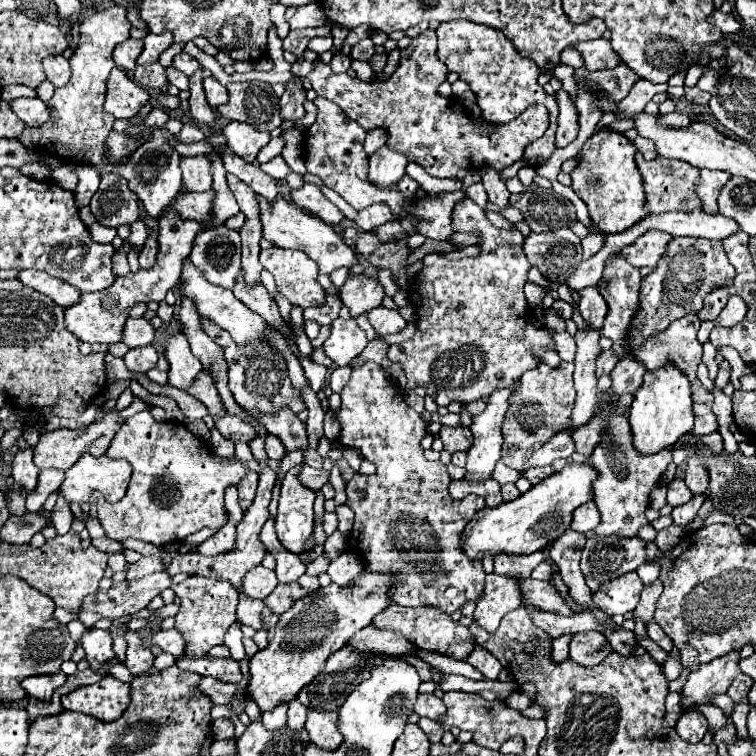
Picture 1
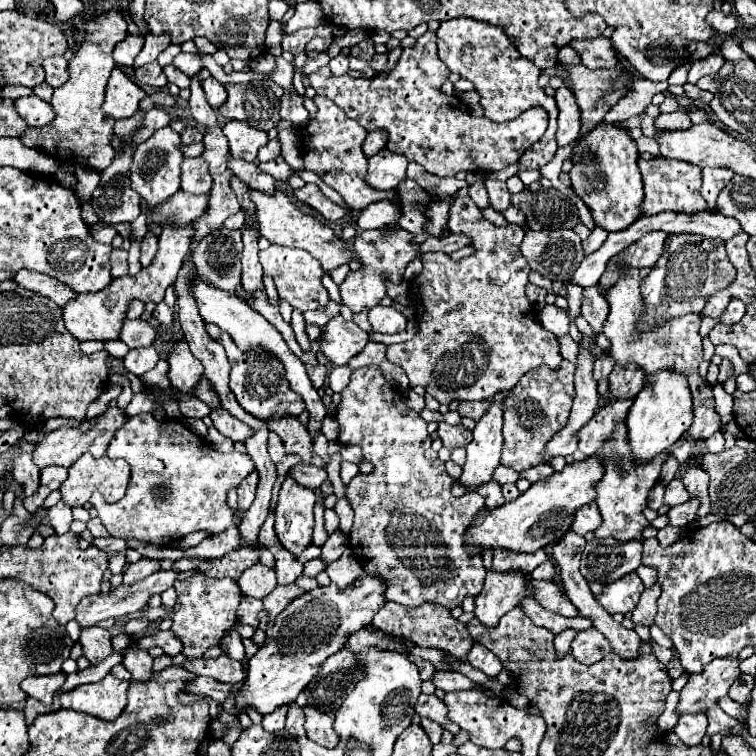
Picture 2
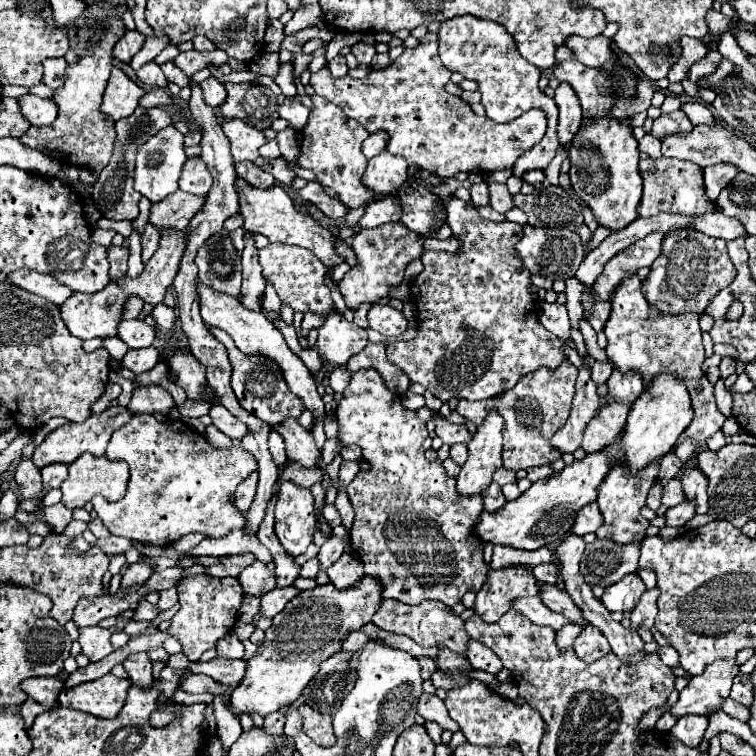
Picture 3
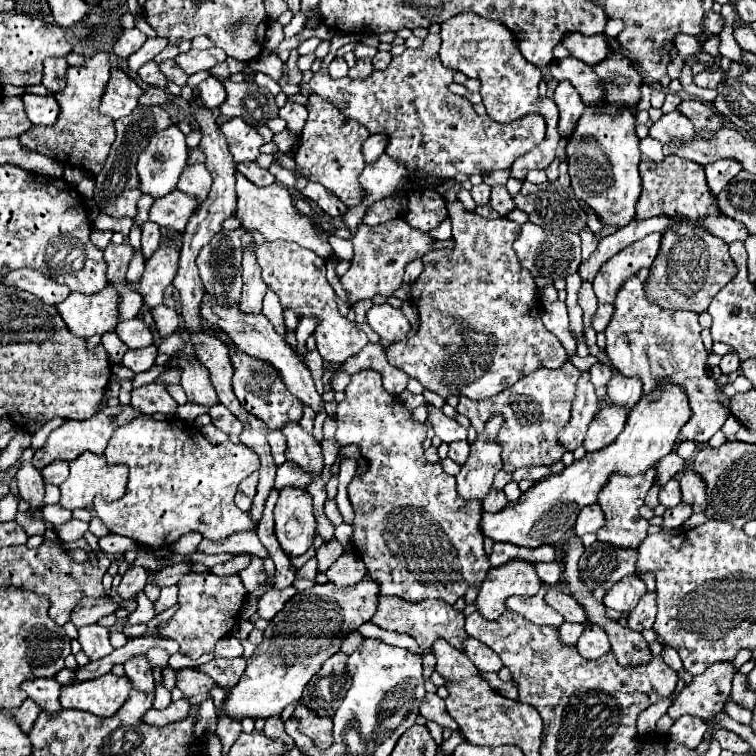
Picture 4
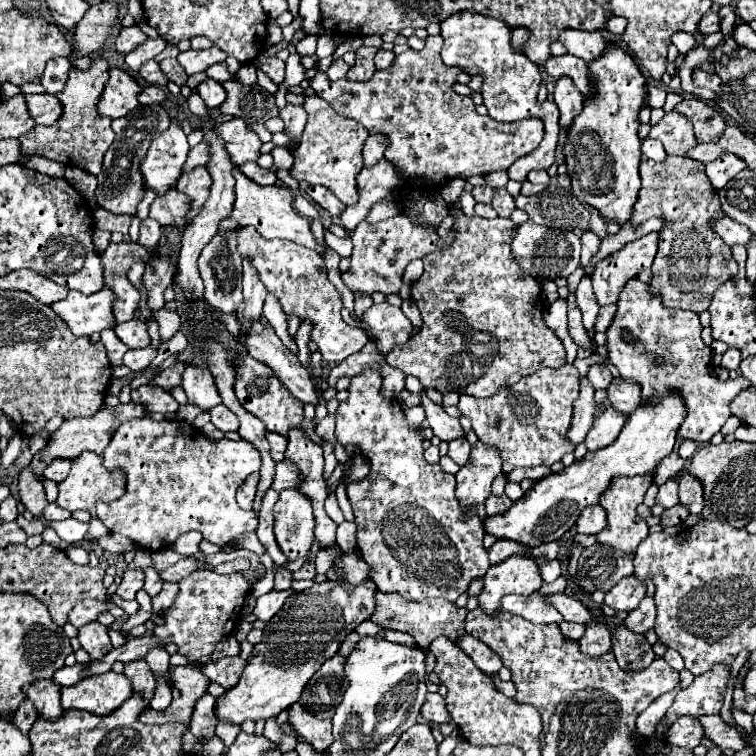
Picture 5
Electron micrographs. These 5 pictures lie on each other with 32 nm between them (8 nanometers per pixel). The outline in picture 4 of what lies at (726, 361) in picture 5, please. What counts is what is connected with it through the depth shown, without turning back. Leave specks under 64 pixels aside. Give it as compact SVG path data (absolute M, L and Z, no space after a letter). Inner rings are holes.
M734 350L722 356L722 362L720 362L720 370L722 370L724 374L730 374L730 372L736 372L738 368L740 368L740 358L738 358L738 354L736 354Z

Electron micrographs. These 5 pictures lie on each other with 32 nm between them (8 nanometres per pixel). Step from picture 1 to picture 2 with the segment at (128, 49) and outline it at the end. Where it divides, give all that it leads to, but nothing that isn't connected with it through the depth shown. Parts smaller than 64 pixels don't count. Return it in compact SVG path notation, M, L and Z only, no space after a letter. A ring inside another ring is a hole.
M128 34L120 44L114 48L114 60L118 66L132 66L136 54L142 50L144 36L132 36Z

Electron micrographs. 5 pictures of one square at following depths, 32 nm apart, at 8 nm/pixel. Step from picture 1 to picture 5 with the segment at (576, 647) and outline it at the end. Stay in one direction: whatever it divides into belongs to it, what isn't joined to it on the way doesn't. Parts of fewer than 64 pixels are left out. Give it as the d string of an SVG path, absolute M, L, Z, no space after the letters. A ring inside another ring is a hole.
M592 622L586 626L586 632L578 642L582 652L590 656L600 656L612 648L612 630L606 624Z

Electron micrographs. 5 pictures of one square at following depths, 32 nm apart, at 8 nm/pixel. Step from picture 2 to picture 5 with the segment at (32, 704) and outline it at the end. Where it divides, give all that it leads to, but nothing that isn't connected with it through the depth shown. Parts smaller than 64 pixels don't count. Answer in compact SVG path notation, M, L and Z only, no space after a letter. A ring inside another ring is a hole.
M24 700L24 702L20 704L20 708L14 712L12 724L26 736L26 734L30 732L30 728L32 728L34 722L36 722L36 708L32 706L30 700Z

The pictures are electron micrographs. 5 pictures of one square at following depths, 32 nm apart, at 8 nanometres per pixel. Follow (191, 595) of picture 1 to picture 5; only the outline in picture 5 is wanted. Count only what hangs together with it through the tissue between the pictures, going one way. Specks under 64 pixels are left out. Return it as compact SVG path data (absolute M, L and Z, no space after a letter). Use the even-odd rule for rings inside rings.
M214 570L192 572L192 576L182 578L178 582L180 592L174 598L172 606L166 610L168 616L164 624L154 626L154 636L166 644L176 644L178 652L190 660L200 660L202 656L210 656L214 646L232 632L234 624L240 620L240 612L244 600L250 592L252 580L248 580L242 572L236 574L216 574Z

